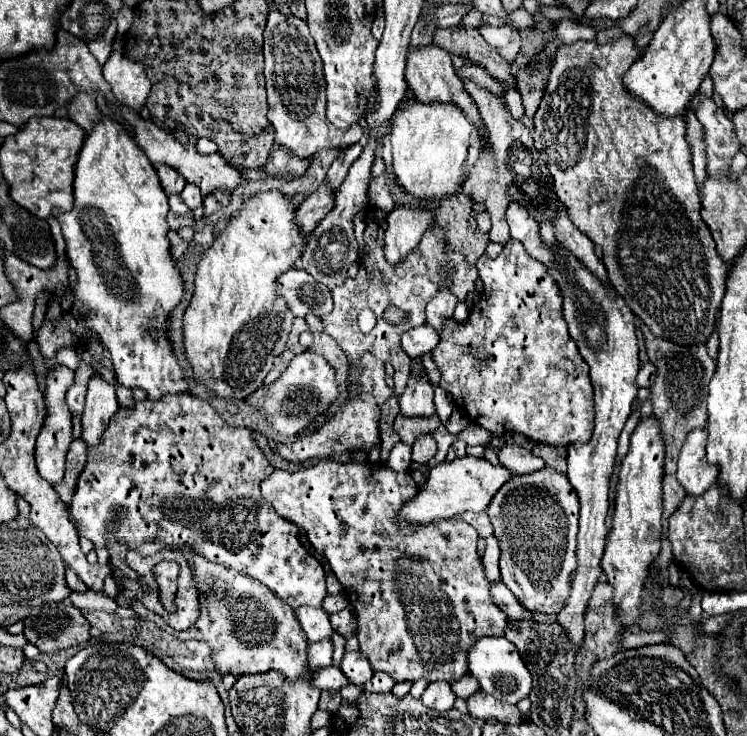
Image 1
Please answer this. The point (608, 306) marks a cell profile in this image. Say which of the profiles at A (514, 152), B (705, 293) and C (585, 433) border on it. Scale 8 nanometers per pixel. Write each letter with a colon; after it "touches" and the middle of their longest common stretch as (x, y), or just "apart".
A: touches (525, 210)
B: touches (623, 300)
C: touches (569, 334)

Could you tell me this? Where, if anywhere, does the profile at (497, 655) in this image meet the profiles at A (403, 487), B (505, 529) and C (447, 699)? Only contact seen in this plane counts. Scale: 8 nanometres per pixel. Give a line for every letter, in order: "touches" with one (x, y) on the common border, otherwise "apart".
A: touches (474, 644)
B: apart
C: apart

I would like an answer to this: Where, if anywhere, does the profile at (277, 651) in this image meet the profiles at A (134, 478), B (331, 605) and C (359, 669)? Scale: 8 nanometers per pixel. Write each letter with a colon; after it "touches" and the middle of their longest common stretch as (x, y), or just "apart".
A: touches (240, 572)
B: apart
C: touches (344, 674)

